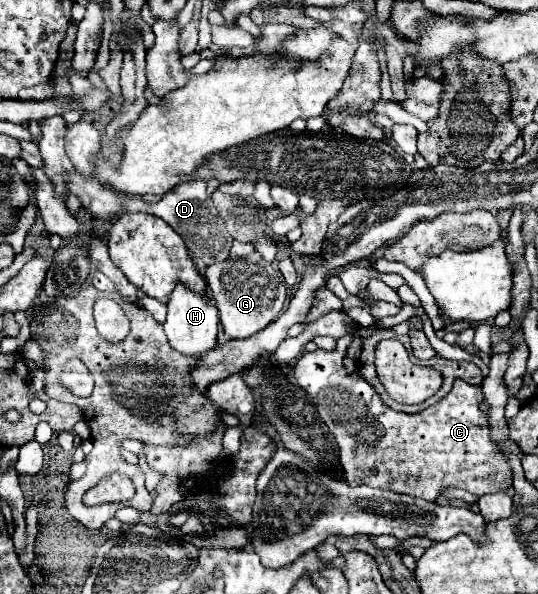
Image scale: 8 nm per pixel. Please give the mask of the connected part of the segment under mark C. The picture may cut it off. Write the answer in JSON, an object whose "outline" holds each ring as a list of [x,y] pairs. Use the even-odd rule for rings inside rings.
{"outline":[[[348,334],[338,339],[334,351],[318,349],[312,353],[304,353],[294,365],[294,375],[298,385],[312,397],[318,415],[336,437],[336,443],[340,447],[340,463],[346,473],[346,481],[350,485],[364,483],[380,489],[390,489],[400,495],[406,493],[412,497],[422,497],[428,501],[436,501],[436,497],[444,487],[466,489],[476,497],[482,497],[486,493],[506,491],[508,487],[512,487],[512,469],[506,457],[492,443],[486,413],[482,413],[478,407],[484,399],[480,385],[468,385],[458,379],[452,391],[444,399],[424,409],[422,413],[406,415],[394,411],[386,403],[382,403],[380,395],[374,391],[372,385],[368,385],[366,379],[362,379],[358,371],[356,373],[346,371],[342,357],[352,342],[352,337]]]}

